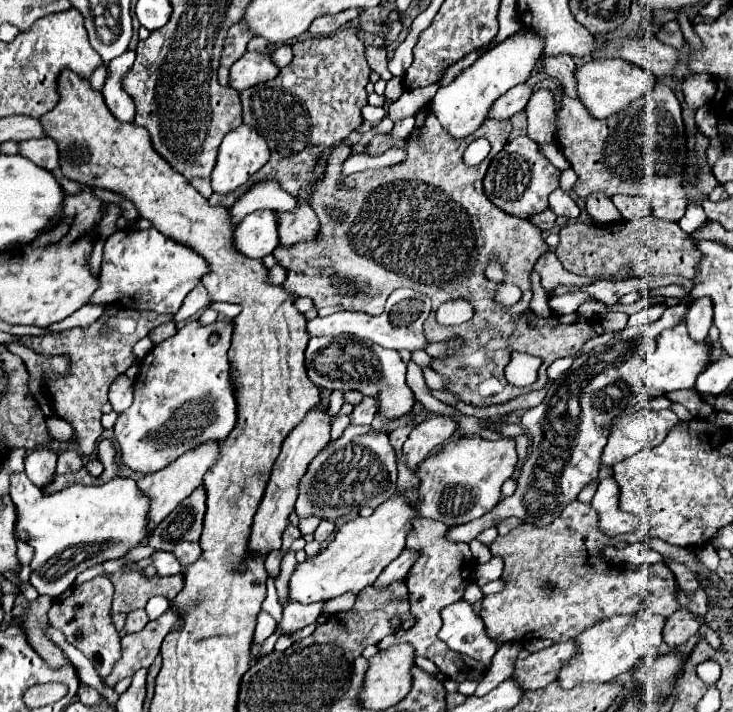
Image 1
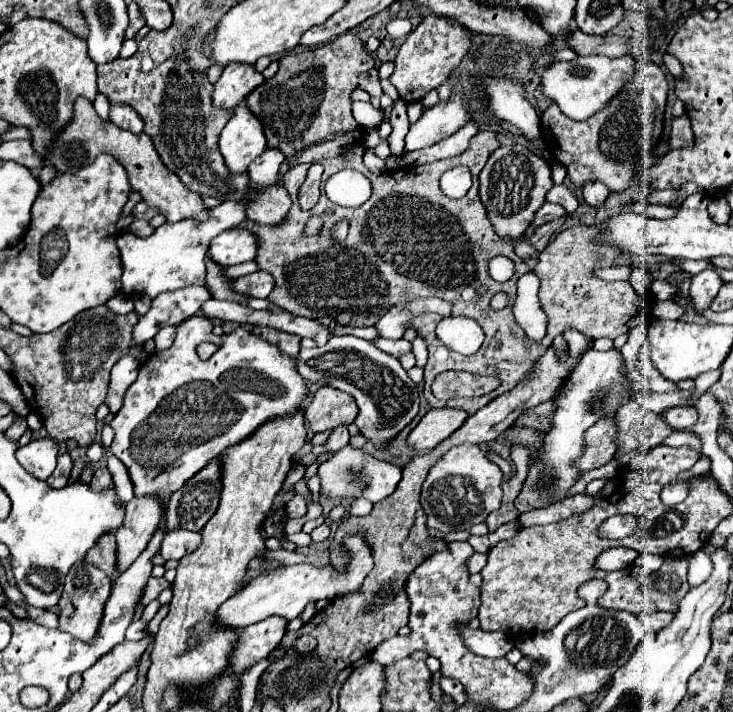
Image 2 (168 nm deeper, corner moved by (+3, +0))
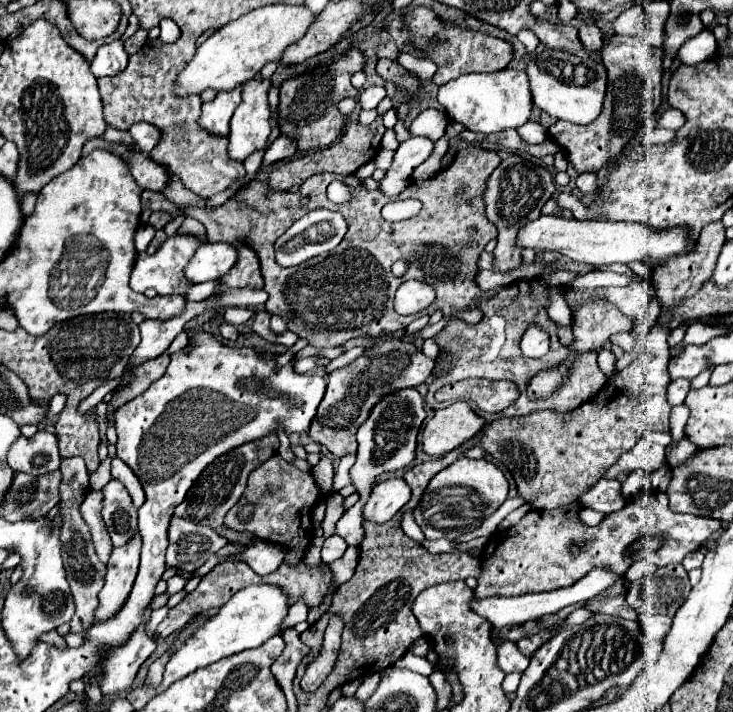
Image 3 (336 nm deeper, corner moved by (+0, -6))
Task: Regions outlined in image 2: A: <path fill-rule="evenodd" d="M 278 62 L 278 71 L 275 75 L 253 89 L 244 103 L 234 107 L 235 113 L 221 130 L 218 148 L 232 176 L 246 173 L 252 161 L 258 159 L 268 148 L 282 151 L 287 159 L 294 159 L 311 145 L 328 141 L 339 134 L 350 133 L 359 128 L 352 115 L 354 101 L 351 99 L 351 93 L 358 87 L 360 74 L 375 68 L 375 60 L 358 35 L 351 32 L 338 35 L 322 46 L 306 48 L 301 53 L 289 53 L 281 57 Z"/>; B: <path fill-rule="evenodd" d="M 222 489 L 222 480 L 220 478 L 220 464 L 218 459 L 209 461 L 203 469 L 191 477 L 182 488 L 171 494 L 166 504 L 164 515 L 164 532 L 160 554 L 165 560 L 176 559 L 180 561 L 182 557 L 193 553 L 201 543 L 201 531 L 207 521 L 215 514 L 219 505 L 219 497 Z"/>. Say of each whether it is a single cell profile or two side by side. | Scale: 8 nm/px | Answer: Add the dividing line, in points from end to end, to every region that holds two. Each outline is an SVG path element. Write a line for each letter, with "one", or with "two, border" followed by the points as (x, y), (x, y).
A: two, border (245, 102), (244, 104), (261, 124), (267, 148)
B: two, border (200, 532), (186, 528), (174, 528), (165, 533)

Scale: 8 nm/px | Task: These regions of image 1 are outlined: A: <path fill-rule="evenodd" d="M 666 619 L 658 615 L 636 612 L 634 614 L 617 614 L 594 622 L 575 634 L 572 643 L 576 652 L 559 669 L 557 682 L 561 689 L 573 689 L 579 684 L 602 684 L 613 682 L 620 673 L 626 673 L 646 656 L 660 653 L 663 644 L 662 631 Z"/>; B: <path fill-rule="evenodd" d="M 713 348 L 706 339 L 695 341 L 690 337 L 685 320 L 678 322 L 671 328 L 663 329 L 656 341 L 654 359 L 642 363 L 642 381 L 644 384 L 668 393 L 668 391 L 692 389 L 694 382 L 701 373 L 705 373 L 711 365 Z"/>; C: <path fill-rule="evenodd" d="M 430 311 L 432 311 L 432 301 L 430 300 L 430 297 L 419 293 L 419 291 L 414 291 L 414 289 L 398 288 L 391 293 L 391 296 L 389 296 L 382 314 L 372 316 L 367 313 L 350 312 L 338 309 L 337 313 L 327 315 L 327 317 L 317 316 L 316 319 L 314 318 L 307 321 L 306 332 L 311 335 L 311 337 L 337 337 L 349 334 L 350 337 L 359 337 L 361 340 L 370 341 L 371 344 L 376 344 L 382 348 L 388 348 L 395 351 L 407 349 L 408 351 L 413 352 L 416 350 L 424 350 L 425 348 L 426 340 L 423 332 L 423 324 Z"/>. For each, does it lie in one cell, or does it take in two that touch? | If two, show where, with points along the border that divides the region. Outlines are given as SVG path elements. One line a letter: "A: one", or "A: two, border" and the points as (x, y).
A: one
B: one
C: one

